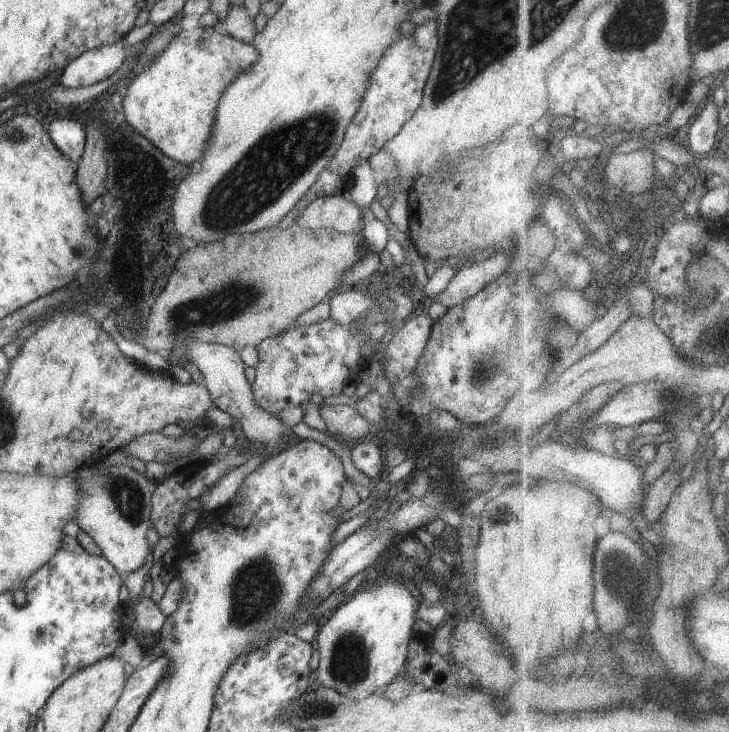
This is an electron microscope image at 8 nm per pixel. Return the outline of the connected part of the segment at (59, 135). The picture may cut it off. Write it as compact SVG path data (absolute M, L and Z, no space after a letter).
M55 119L48 126L48 134L52 142L76 166L85 149L86 131L76 120Z

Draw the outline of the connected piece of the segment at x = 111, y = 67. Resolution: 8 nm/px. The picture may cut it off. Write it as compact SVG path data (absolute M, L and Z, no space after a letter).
M123 40L84 52L64 68L58 82L68 88L82 88L109 79L125 61Z

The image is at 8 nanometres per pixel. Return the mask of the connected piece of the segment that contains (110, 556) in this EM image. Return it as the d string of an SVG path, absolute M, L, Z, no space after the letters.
M93 463L85 469L74 471L77 474L77 479L81 482L81 495L79 498L79 510L76 511L73 522L78 524L80 529L88 532L92 540L103 552L104 558L107 558L108 562L124 577L131 572L135 572L138 568L142 568L148 554L151 552L150 542L146 534L148 534L148 529L151 525L149 518L151 515L151 493L154 481L148 475L132 469L129 463L122 466L110 466L99 471L98 474L93 474L90 468L97 464Z

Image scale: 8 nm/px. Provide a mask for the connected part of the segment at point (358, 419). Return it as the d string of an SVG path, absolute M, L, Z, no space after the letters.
M327 405L319 410L329 431L342 444L356 443L370 432L370 423L354 408L348 405Z

